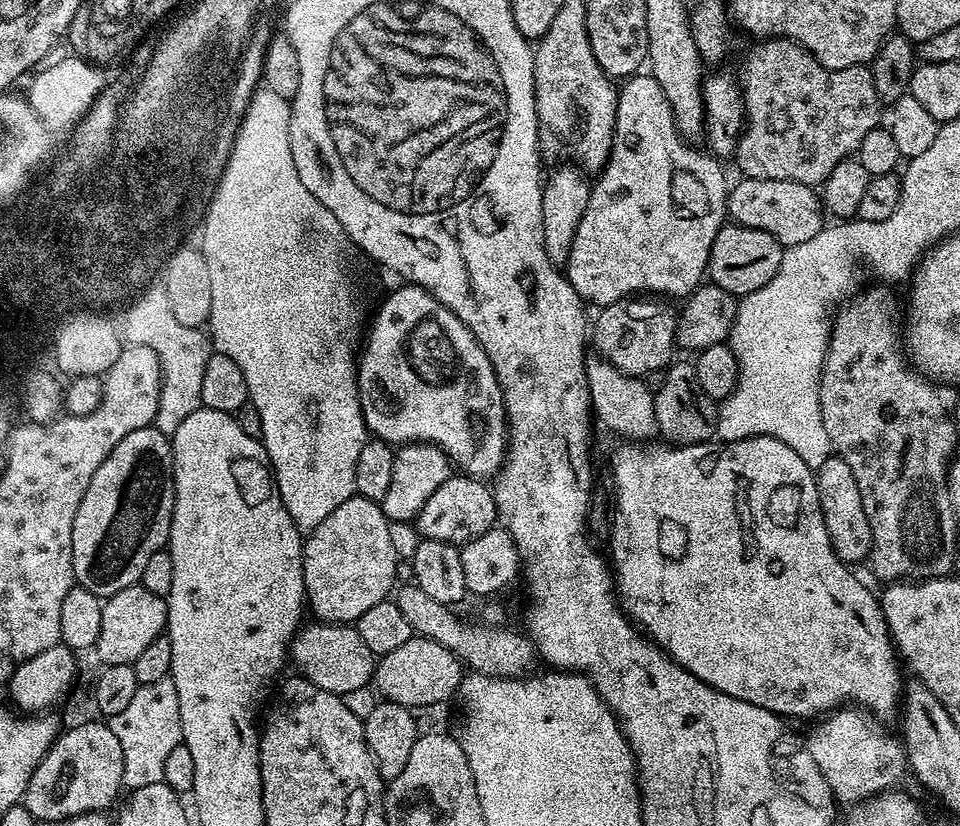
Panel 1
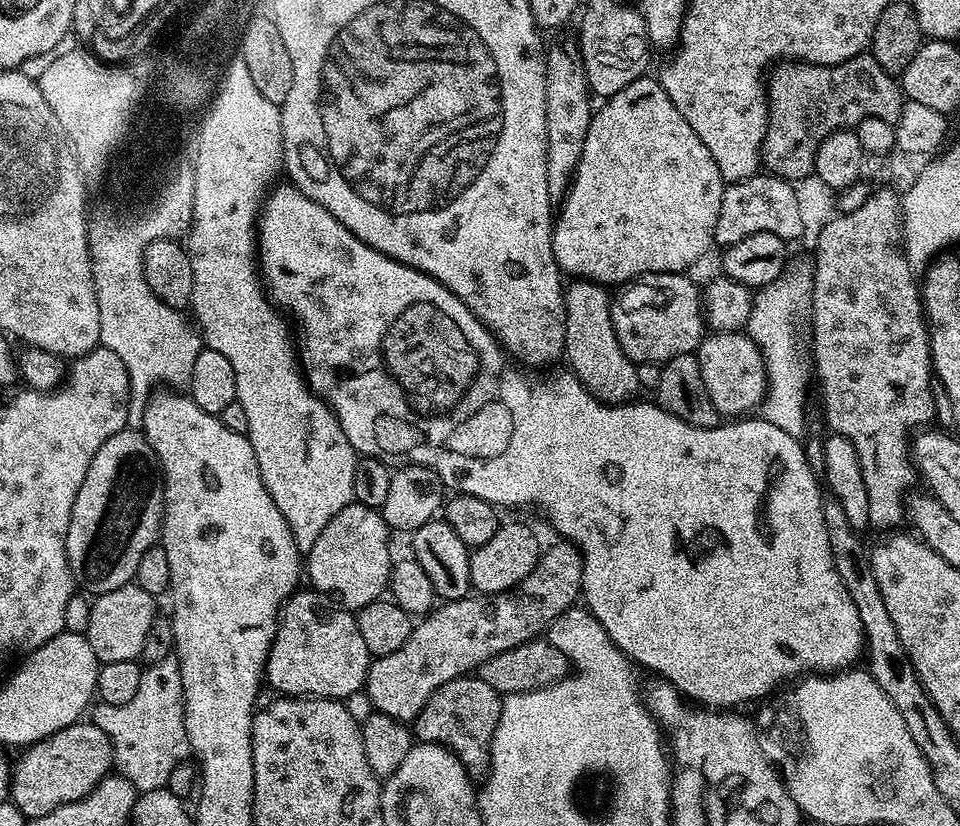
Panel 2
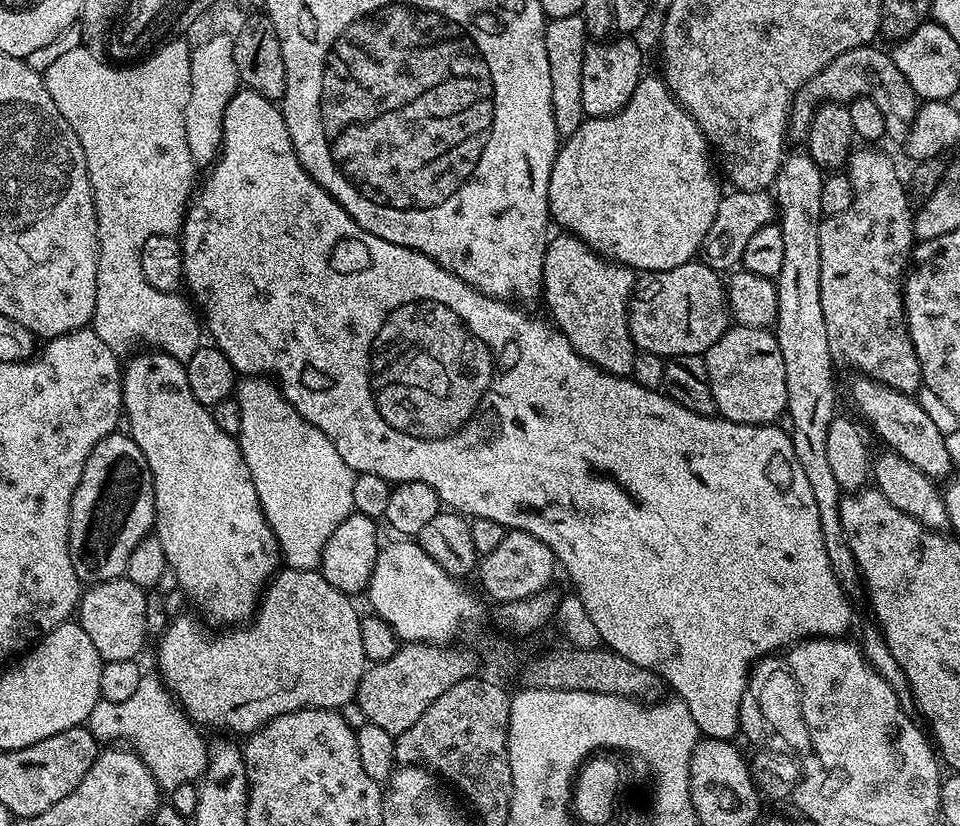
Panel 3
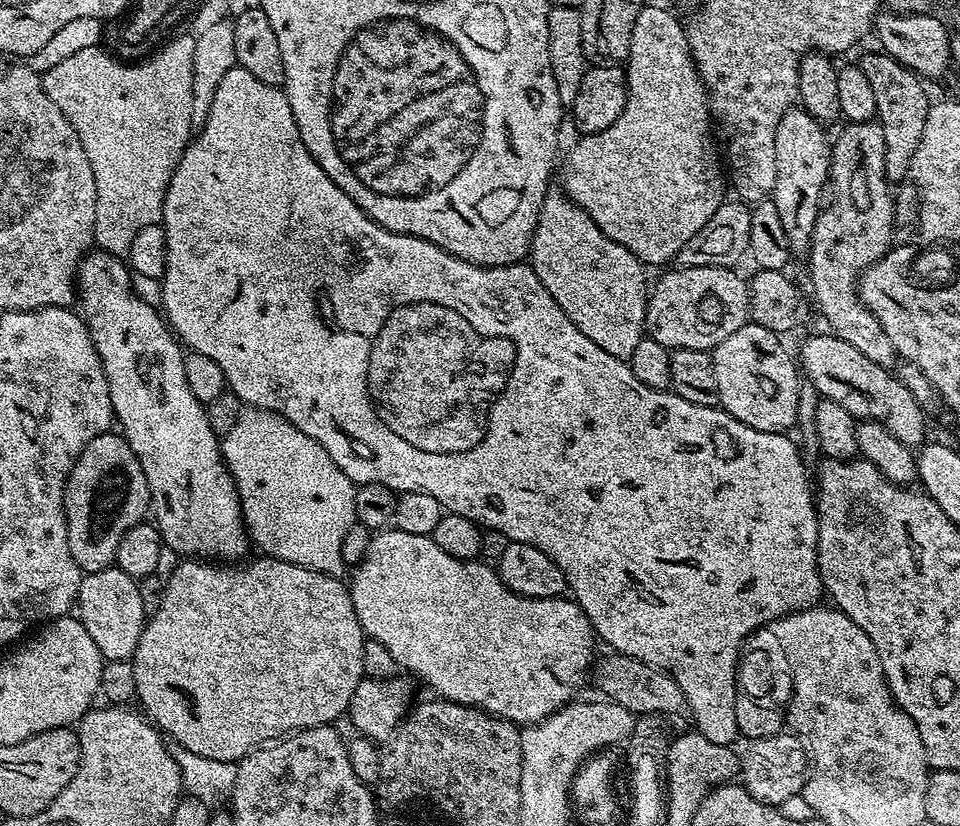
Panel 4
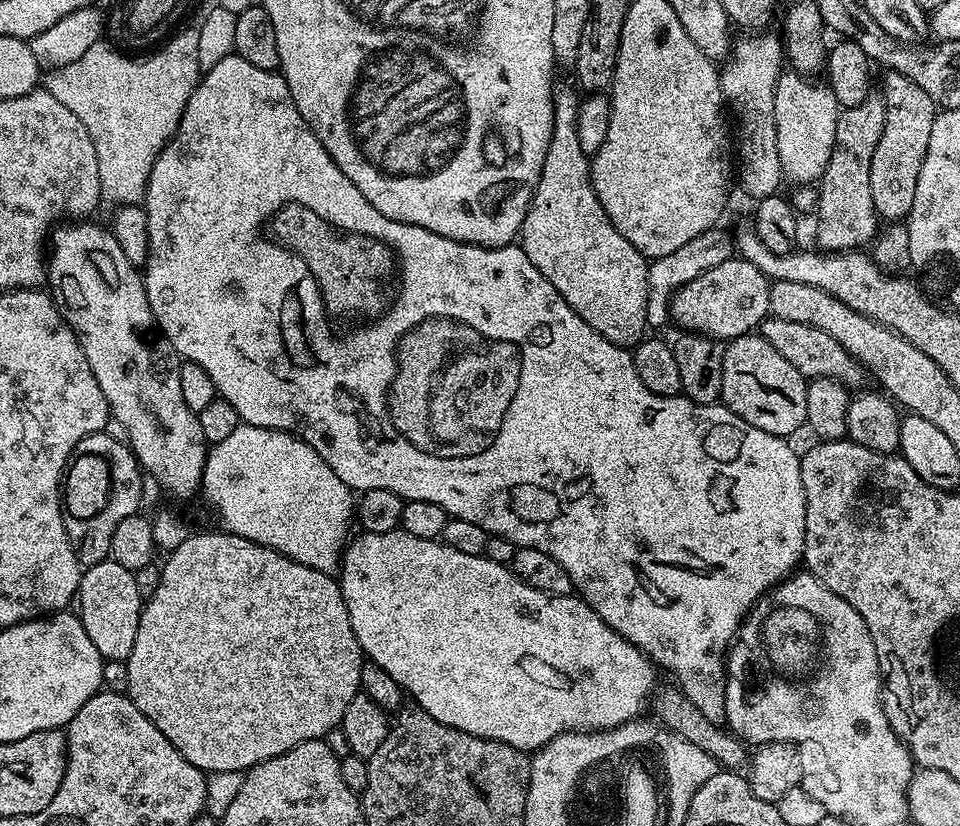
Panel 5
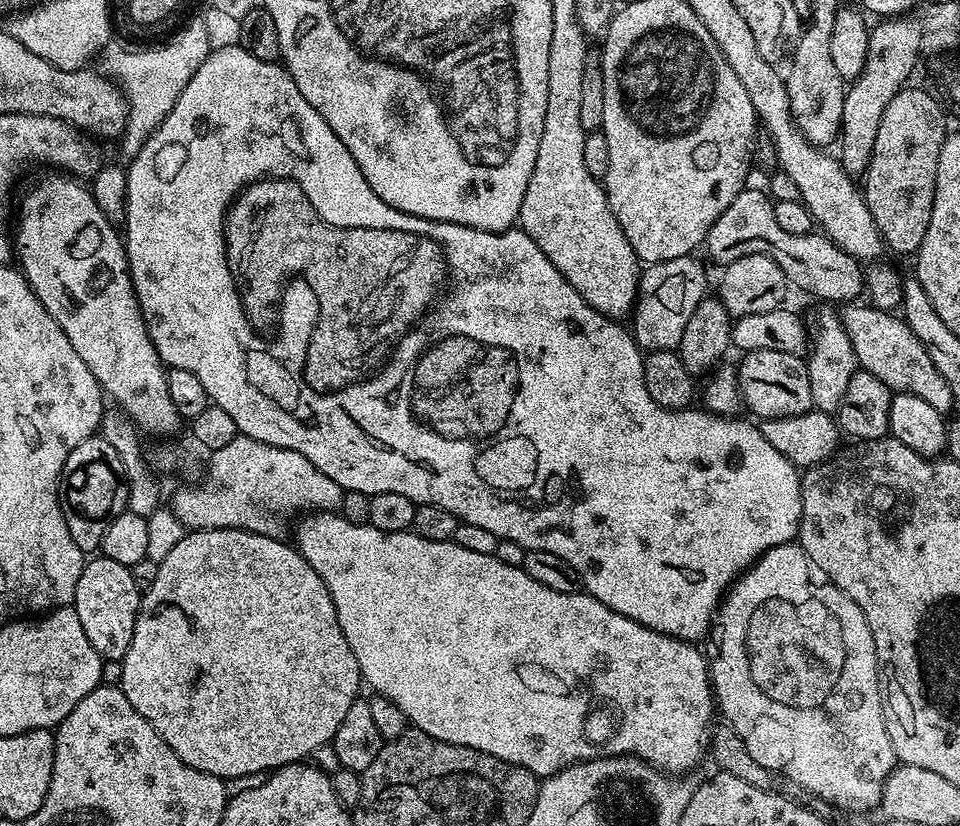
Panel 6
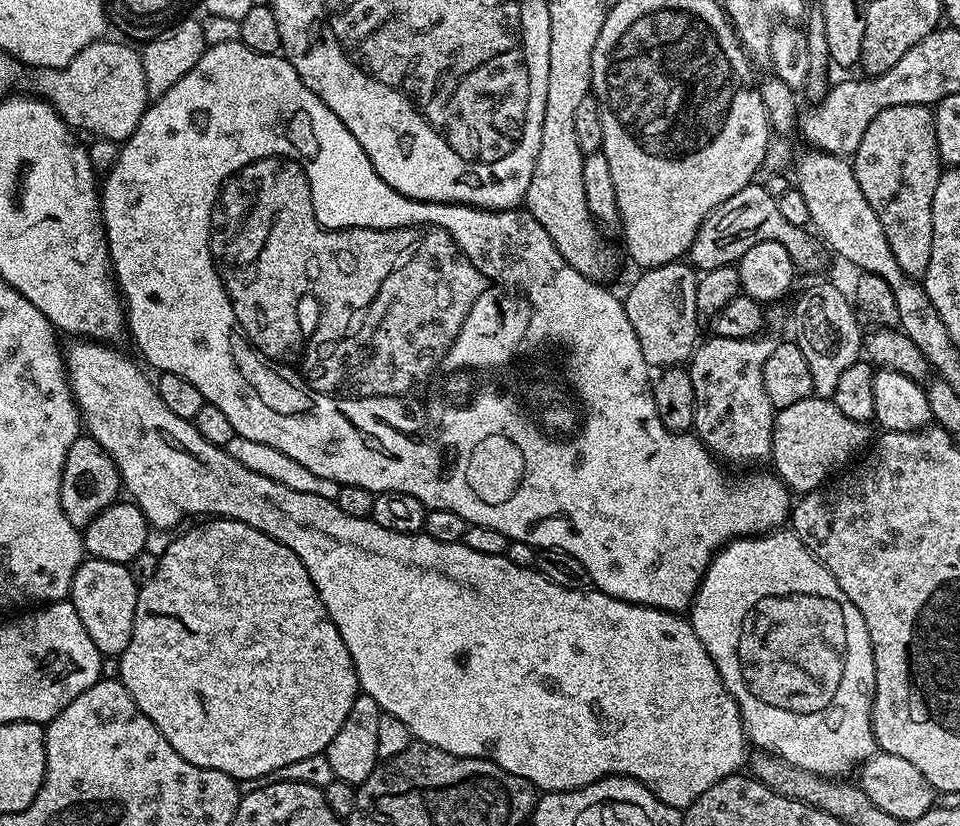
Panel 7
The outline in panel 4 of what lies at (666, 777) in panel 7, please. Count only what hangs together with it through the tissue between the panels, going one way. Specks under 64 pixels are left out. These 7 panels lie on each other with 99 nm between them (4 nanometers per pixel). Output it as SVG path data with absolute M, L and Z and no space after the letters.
M395 526L389 527L387 530L380 530L371 537L368 548L364 552L364 556L361 557L358 563L357 571L353 574L352 580L350 579L350 591L352 593L352 601L354 602L354 610L358 614L358 622L364 627L364 635L369 640L380 640L388 650L390 654L394 654L397 665L401 669L404 668L408 672L413 672L416 676L421 676L430 687L433 688L437 697L453 700L455 704L467 704L470 708L479 708L482 712L488 712L491 716L500 716L504 720L510 721L510 723L517 726L527 726L530 724L539 724L541 720L546 719L550 714L554 714L559 708L563 708L566 704L573 703L576 691L583 686L584 680L586 684L586 677L589 675L590 669L594 664L594 655L592 656L592 647L598 644L598 637L592 630L592 624L586 618L586 614L580 605L576 603L575 599L572 598L557 598L554 600L539 600L538 598L530 598L529 596L519 596L514 594L508 587L500 581L500 573L491 563L481 562L479 559L474 560L463 560L462 558L454 558L450 554L446 554L446 550L442 550L442 546L438 546L438 542L434 542L431 536L423 536L422 534L406 534L402 529Z

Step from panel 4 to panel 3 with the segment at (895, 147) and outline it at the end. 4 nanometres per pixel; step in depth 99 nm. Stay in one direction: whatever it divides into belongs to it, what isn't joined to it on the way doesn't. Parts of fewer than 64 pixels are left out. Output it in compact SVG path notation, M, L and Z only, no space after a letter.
M863 44L854 50L846 50L846 54L838 54L838 58L831 60L817 76L810 78L797 90L796 97L792 99L792 108L788 112L787 135L791 139L793 136L794 139L803 141L807 137L810 122L821 104L847 104L860 96L869 96L874 98L874 102L882 109L882 118L886 118L887 139L903 141L916 117L918 97L914 94L910 82L906 82L902 70L894 66L891 55L876 47Z

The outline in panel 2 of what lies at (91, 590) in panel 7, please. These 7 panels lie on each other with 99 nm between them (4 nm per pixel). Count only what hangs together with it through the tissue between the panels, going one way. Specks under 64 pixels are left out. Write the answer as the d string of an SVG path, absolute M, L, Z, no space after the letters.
M133 582L126 586L118 586L118 590L99 593L93 600L96 601L88 612L86 635L90 642L90 650L94 650L97 660L101 664L139 661L142 646L146 642L146 633L150 630L150 622L154 622L158 615L157 597L146 594L142 586Z

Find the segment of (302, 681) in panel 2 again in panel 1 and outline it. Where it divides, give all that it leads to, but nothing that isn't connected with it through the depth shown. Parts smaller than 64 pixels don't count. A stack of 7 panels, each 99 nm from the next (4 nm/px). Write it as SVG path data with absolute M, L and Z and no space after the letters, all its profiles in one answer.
M305 623L292 637L290 664L296 667L293 669L304 679L314 682L314 686L334 692L339 697L358 687L369 687L376 670L377 657L366 647L366 642L358 638L355 627L347 623L311 623Z

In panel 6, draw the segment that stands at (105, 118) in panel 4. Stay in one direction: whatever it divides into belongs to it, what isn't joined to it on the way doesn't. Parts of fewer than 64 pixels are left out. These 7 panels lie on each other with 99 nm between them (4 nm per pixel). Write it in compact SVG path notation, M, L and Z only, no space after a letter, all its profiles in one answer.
M193 23L187 31L181 31L173 44L167 48L156 49L156 52L136 52L128 45L120 44L116 38L109 39L103 52L99 53L103 71L119 84L124 99L128 101L128 121L124 123L122 141L128 154L135 154L148 141L148 135L160 125L174 110L174 102L178 102L178 94L186 90L186 82L198 74L198 66L212 51L210 38L206 35L206 25Z

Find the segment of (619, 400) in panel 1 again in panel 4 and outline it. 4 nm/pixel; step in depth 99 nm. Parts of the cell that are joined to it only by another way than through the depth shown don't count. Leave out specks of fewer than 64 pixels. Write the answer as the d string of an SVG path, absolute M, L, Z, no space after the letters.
M549 190L544 195L544 201L540 207L540 217L536 223L536 229L532 235L532 250L530 253L530 266L534 274L550 290L550 298L562 306L566 318L590 338L597 346L602 346L606 354L610 354L619 360L628 361L630 354L634 354L634 349L638 347L638 342L645 339L646 329L644 319L648 309L648 293L650 291L650 279L644 271L646 265L639 260L633 252L626 250L614 238L606 238L602 230L586 214L586 210L579 208L575 202L568 197L563 190Z

